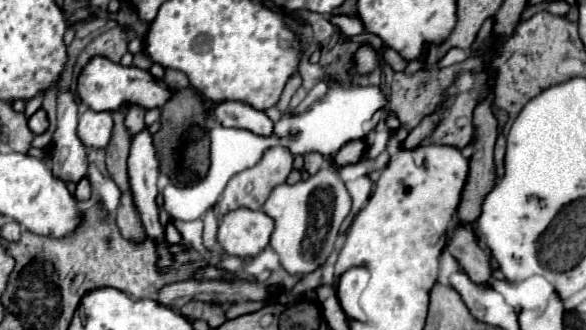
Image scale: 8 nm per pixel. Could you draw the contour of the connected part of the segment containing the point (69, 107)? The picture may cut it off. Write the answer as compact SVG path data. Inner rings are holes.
M63 90L57 96L57 128L53 132L53 148L31 148L29 155L51 160L51 172L63 182L79 184L87 176L85 152L87 148L77 136L79 104L71 90Z

